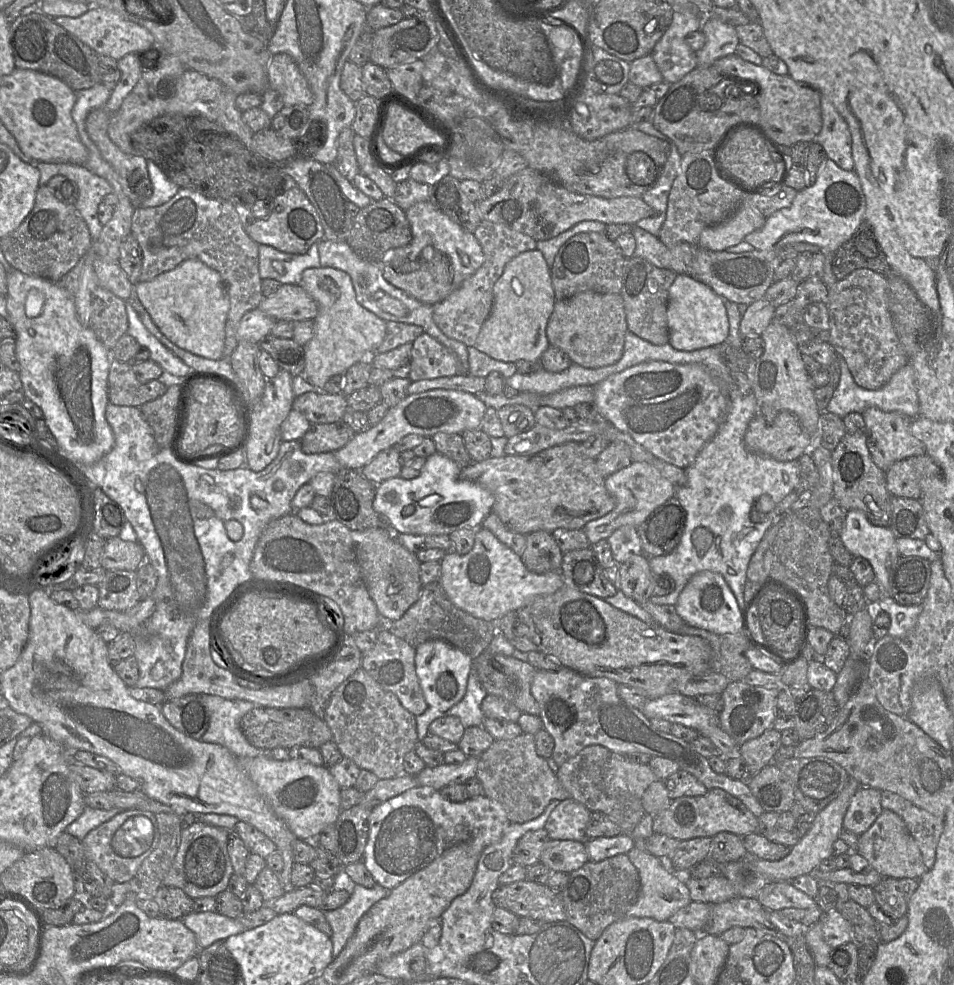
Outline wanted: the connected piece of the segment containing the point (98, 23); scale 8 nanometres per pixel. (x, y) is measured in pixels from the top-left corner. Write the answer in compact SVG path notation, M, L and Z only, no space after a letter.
M101 6L90 9L78 17L50 17L59 26L78 37L95 53L109 56L116 61L129 53L139 53L155 46L153 35L144 27L122 18L116 12Z

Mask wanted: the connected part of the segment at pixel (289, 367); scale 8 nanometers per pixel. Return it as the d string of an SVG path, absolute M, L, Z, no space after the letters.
M269 334L259 342L260 350L269 353L280 370L292 377L303 374L305 368L304 350L293 339L282 339Z

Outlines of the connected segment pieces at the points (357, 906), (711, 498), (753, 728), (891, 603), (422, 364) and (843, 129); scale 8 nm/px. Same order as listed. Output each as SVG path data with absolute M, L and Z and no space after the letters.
M377 883L373 888L351 884L350 898L343 906L335 910L323 911L332 929L333 959L341 953L353 936L361 918L389 892L390 890Z
M627 330L624 340L622 357L611 368L619 373L631 366L649 362L664 361L672 364L697 363L703 365L714 380L721 386L729 398L728 413L717 434L701 449L694 463L685 468L687 483L675 489L675 495L686 512L686 522L683 534L677 547L667 555L649 557L652 573L668 574L675 582L675 589L666 596L651 596L650 601L658 605L676 604L685 585L696 573L711 571L721 574L735 595L739 608L743 608L744 586L746 584L747 568L751 557L756 551L766 531L773 525L772 510L800 482L800 464L798 460L787 462L777 461L771 457L749 452L744 444L744 436L750 421L758 413L758 402L753 392L744 395L740 393L730 377L730 370L722 361L719 346L681 351L671 344L654 345Z
M731 681L722 693L724 706L719 713L719 726L737 743L754 739L773 727L776 716L776 697L780 686L752 686L744 681Z
M881 597L878 605L880 609L889 614L890 627L888 635L892 637L904 637L912 631L922 611L922 603L901 605L892 597Z
M427 333L412 343L409 379L412 382L464 374L455 352Z
M821 95L821 113L822 127L813 141L819 143L827 157L841 169L854 171L851 133L848 124L825 95Z

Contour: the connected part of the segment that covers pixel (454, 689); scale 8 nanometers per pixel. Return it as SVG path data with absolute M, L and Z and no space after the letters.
M429 640L415 648L415 667L429 707L445 712L462 700L472 670L473 659L443 640Z

